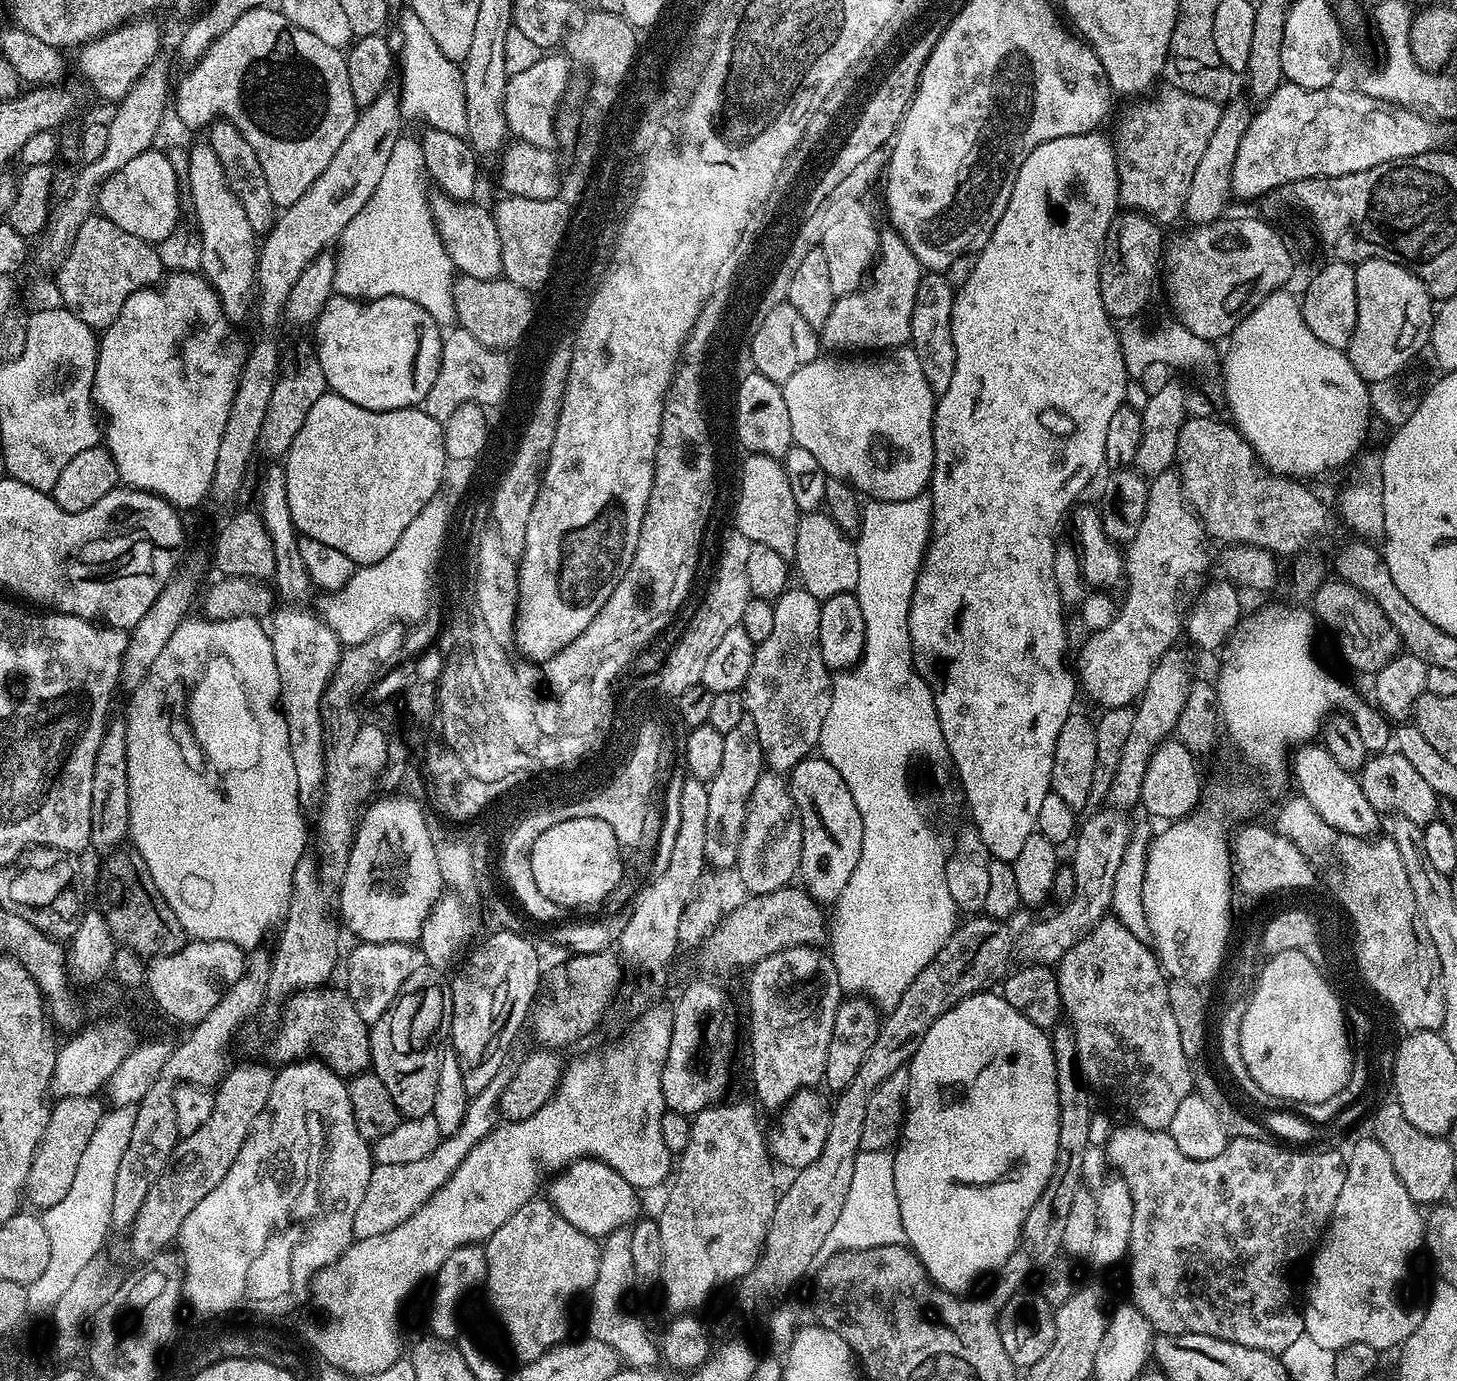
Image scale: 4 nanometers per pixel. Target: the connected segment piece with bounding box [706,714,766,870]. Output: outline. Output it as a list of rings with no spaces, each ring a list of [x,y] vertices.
[[[745,714],[740,722],[734,726],[734,730],[724,733],[722,742],[722,766],[718,766],[718,774],[714,774],[712,780],[707,781],[708,804],[706,809],[706,861],[716,868],[735,869],[738,858],[738,846],[742,842],[742,830],[746,826],[746,806],[750,794],[754,790],[754,782],[758,782],[760,773],[765,771],[762,746],[758,742],[758,729],[754,726],[754,718]]]

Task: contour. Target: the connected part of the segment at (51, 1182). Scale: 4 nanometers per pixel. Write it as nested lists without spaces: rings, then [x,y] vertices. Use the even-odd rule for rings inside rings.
[[[99,1095],[66,1096],[57,1099],[48,1113],[48,1125],[44,1137],[32,1159],[32,1169],[28,1172],[26,1192],[36,1199],[37,1209],[43,1210],[62,1202],[66,1198],[66,1190],[74,1183],[74,1174],[78,1170],[78,1162],[82,1159],[82,1150],[86,1150],[86,1142],[90,1142],[90,1134],[104,1117],[106,1104]]]

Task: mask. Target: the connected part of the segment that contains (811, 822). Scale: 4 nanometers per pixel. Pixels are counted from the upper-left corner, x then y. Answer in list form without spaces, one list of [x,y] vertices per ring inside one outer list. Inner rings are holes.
[[[800,760],[792,767],[787,781],[800,814],[800,829],[804,832],[799,879],[804,879],[803,887],[817,904],[835,905],[862,854],[862,814],[858,814],[858,806],[854,806],[854,798],[846,782],[842,782],[842,774],[834,770],[829,760]]]

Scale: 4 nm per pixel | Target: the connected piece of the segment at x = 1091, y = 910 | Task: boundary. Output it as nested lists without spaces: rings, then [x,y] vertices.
[[[1104,808],[1094,813],[1085,823],[1081,823],[1081,826],[1077,829],[1074,843],[1074,856],[1070,858],[1072,869],[1074,870],[1075,878],[1075,892],[1074,898],[1063,905],[1060,909],[1057,909],[1056,916],[1052,916],[1049,920],[1041,922],[1034,922],[1031,927],[1024,931],[1022,937],[1022,948],[1024,944],[1024,958],[1022,958],[1024,964],[1047,964],[1049,966],[1059,965],[1061,958],[1065,956],[1082,939],[1100,920],[1109,913],[1112,905],[1114,880],[1116,880],[1116,872],[1122,858],[1124,858],[1124,852],[1127,848],[1127,844],[1131,835],[1131,823],[1127,820],[1127,816],[1123,811],[1113,808]]]

